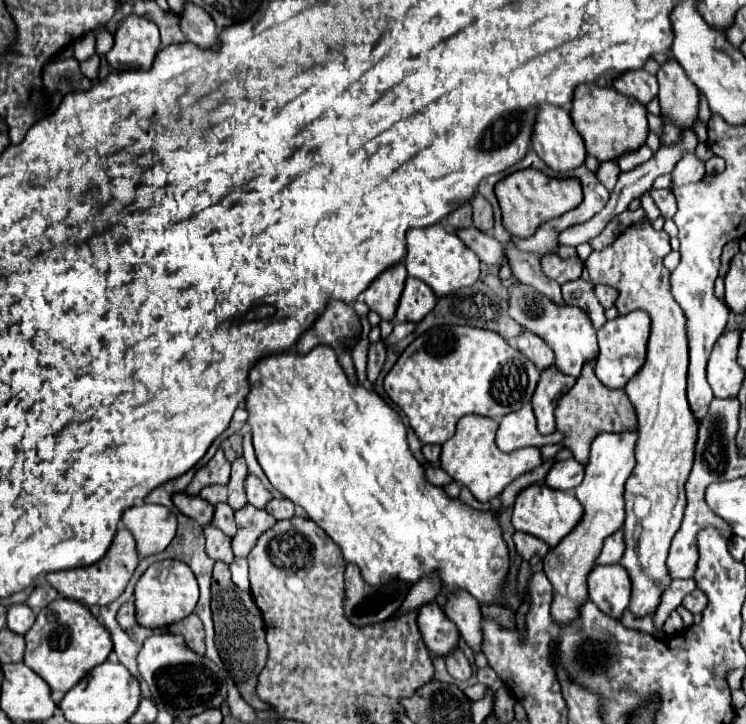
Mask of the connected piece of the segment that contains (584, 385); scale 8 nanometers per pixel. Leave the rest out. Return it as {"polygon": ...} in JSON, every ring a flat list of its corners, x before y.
{"polygon":[[587,361,583,365,583,371,577,379,577,383,573,385,573,389,563,395,559,399,559,405,555,409,555,417,557,417,557,429,565,435,565,447,573,451,575,459,579,463,587,463,589,457,589,445,595,439,597,433,601,431,609,431,609,433,623,433,627,429,635,429,637,427,637,417,635,417,635,409,629,401,629,397,625,395,623,389,607,389,593,373,593,361]]}

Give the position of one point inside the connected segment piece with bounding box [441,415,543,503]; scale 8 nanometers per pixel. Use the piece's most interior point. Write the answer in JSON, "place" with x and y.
{"place":[471,457]}

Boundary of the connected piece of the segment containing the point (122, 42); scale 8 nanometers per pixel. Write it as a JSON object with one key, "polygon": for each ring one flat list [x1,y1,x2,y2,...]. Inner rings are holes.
{"polygon":[[127,15,117,31,115,45,105,55,115,69,151,69,159,49,159,29,141,15]]}

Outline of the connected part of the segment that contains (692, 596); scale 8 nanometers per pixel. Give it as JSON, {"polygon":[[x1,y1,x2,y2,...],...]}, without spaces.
{"polygon":[[695,589,693,593,689,593,689,595,683,599,681,605,683,605,687,611,691,611,691,613,695,615,695,613,701,613,701,611,705,609,707,597,705,597,705,593,701,593,699,589]]}

